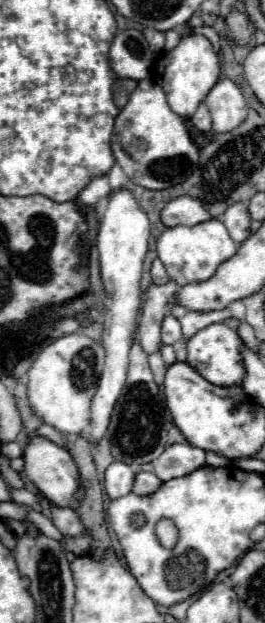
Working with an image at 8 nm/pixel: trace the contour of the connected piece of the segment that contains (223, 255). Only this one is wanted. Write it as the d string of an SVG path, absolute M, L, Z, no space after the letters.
M217 218L195 224L195 226L173 226L165 228L157 238L157 256L163 262L169 278L177 286L197 284L209 280L221 262L229 260L237 252L237 242L229 236L225 224Z

